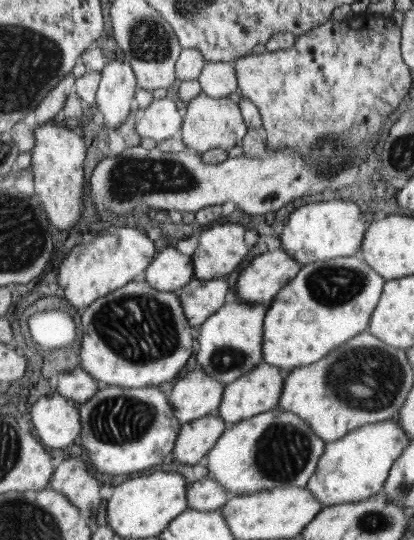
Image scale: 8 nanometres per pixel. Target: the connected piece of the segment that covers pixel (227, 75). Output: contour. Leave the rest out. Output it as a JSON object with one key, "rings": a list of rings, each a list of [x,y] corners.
{"rings":[[[206,62],[198,80],[202,92],[210,98],[228,97],[238,86],[238,75],[231,62]]]}

